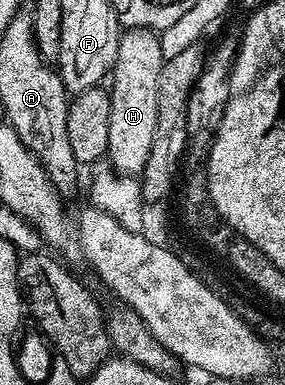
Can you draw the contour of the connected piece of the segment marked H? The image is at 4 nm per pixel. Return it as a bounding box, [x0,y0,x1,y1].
[106,29,165,174]

